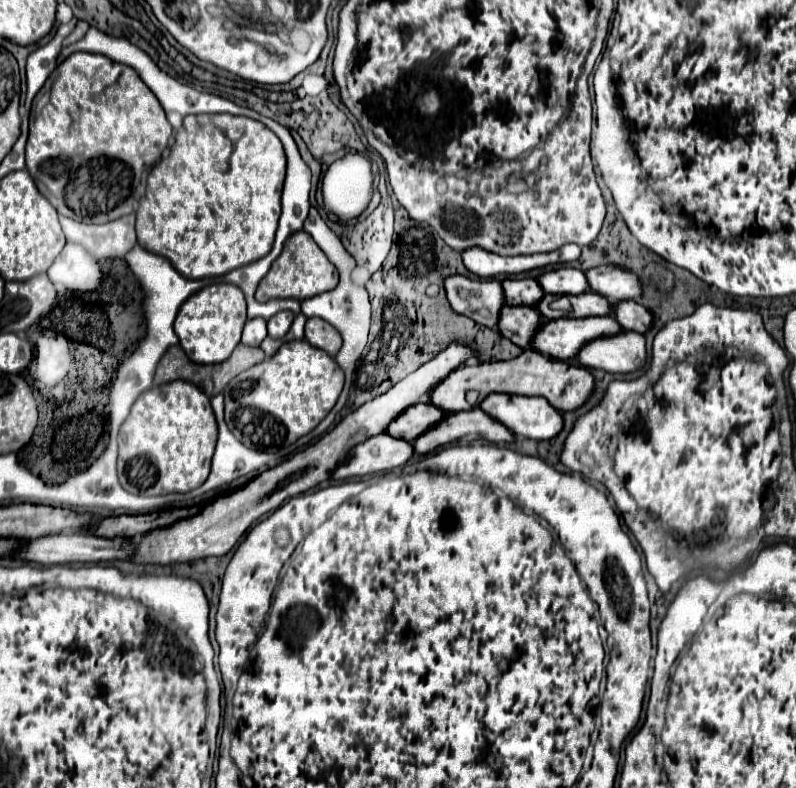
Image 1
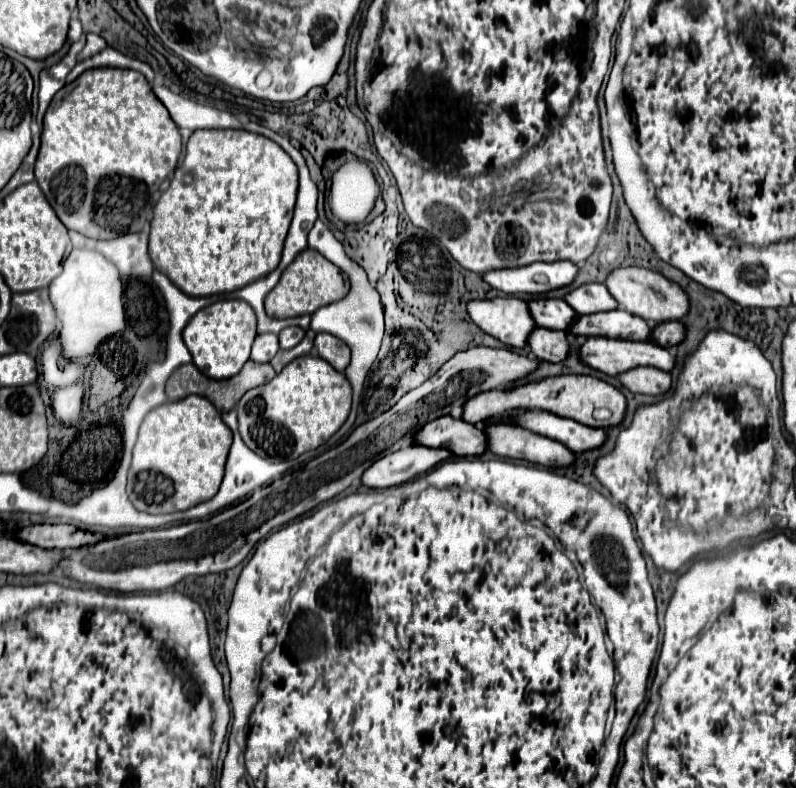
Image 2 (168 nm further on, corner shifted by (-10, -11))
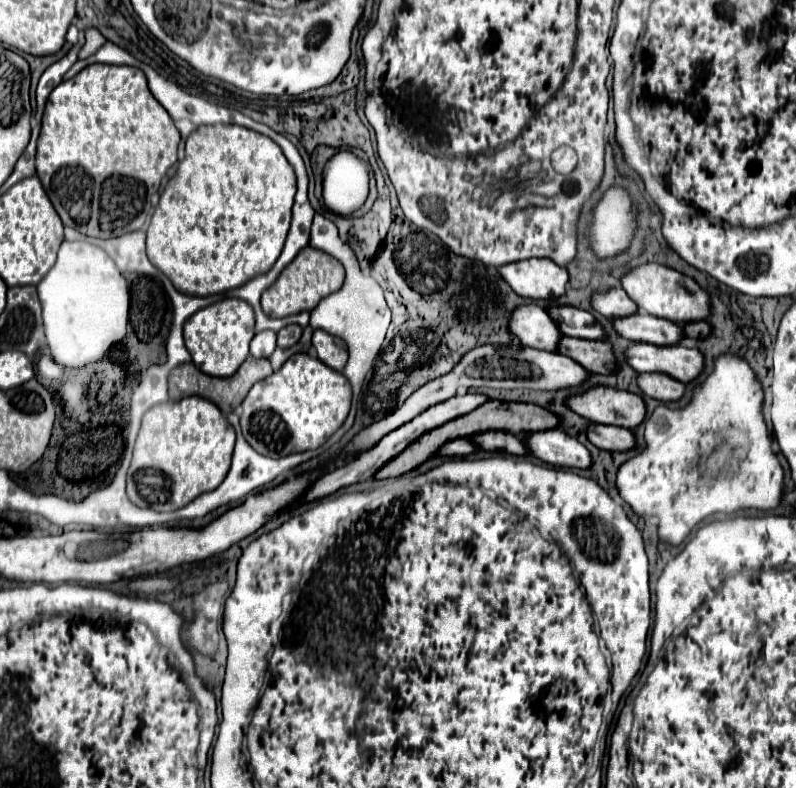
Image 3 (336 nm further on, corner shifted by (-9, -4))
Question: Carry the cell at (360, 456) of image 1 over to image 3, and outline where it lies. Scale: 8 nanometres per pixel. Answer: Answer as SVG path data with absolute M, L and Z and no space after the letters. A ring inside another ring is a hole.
M461 437L461 439L457 439L457 441L447 441L447 443L439 449L437 455L443 455L443 457L463 457L463 455L475 453L477 449L479 449L479 447L477 447L471 439Z

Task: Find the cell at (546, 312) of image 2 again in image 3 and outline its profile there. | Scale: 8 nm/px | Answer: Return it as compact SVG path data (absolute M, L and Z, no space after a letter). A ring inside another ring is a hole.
M549 307L547 311L551 319L557 321L561 333L567 337L579 337L579 339L591 339L591 341L603 341L607 337L603 325L597 323L595 317L585 309Z

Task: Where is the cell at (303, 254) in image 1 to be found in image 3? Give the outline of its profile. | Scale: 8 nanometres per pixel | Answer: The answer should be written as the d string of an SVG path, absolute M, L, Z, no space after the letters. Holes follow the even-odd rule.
M307 247L303 249L303 253L299 253L299 257L295 257L291 265L287 265L287 269L283 269L275 285L271 285L271 289L263 293L261 297L263 313L267 313L269 317L287 317L301 311L311 311L323 297L335 293L343 285L343 279L345 269L337 259L333 259L325 251Z

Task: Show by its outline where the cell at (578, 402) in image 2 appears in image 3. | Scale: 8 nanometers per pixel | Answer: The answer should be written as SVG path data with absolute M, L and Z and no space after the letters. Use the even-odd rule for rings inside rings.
M593 387L585 395L569 397L569 407L591 423L635 429L643 423L647 407L641 395L611 387Z

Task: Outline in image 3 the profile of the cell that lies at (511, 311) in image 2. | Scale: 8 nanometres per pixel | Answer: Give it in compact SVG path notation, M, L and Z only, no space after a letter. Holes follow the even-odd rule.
M523 305L517 307L511 315L511 333L521 339L523 347L557 351L563 333L549 317L549 313L539 305Z

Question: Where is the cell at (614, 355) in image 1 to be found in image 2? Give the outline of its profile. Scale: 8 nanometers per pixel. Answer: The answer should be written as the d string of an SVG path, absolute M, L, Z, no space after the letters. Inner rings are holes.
M652 366L632 368L630 372L624 372L618 378L620 378L622 386L626 386L630 392L650 394L650 396L658 396L658 394L666 392L672 384L672 378L668 372L652 368Z

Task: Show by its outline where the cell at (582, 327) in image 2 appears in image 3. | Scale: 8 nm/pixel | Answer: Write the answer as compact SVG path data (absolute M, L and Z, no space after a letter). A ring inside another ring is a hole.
M635 313L633 317L615 319L615 329L631 343L677 345L685 339L681 325L645 313Z

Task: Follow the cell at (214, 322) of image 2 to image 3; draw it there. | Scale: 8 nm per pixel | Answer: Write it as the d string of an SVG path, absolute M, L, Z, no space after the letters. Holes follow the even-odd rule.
M223 299L197 311L185 323L185 347L193 363L211 377L231 377L249 357L249 343L255 335L255 317L251 305L241 299Z

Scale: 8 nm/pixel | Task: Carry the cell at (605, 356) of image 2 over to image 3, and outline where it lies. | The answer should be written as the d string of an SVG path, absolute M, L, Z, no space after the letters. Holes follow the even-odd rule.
M637 343L631 345L625 355L637 373L667 373L681 383L695 381L705 369L703 353L685 345L657 347L649 343Z

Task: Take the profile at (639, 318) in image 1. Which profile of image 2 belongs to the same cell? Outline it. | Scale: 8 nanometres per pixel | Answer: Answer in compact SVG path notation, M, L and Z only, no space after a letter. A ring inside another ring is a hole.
M676 320L676 322L664 322L654 326L650 340L662 348L670 348L676 346L682 338L684 338L684 326Z

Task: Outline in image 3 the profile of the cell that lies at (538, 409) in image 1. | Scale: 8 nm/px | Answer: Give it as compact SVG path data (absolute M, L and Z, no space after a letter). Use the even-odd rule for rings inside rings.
M591 425L589 427L589 441L597 445L599 449L609 451L631 451L637 447L633 431L625 427L613 427L613 425Z

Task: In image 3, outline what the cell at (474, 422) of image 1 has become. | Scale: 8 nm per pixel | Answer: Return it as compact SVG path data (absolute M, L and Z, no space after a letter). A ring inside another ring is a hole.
M561 429L539 431L523 437L527 447L535 457L553 465L553 467L567 467L567 469L589 469L591 467L591 453L585 445L577 439L565 435Z

